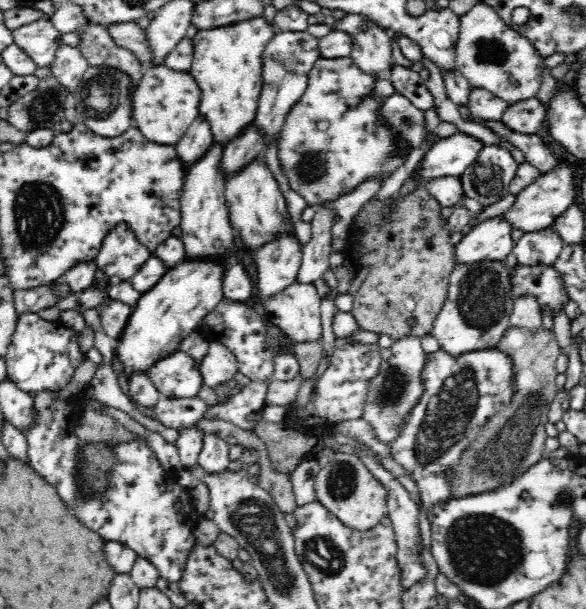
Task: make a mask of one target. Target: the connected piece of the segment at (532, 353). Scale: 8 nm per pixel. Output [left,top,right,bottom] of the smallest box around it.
[445,327,562,499]

